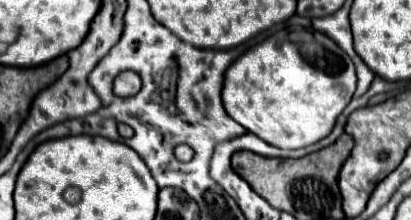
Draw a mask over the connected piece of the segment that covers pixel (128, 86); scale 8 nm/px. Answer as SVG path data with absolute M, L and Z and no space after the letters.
M122 71L116 79L114 79L114 95L118 97L130 97L136 95L142 87L142 79L138 73L134 71Z

